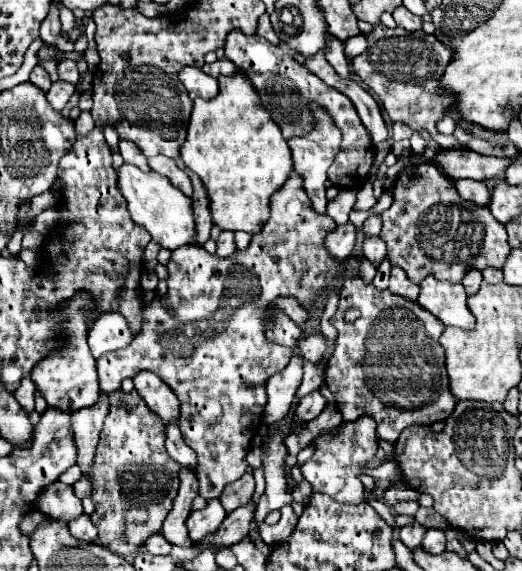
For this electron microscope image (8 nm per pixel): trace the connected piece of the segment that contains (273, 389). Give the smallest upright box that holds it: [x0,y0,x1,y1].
[263,354,303,424]

